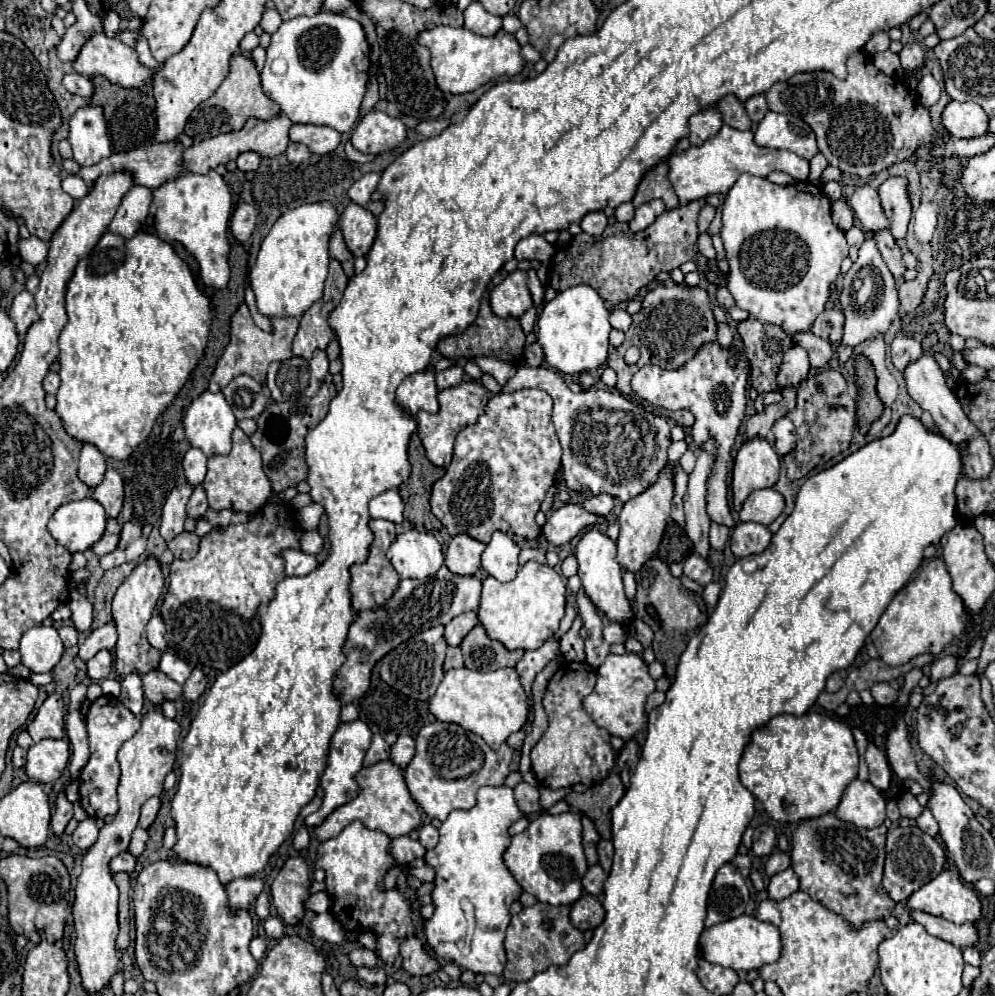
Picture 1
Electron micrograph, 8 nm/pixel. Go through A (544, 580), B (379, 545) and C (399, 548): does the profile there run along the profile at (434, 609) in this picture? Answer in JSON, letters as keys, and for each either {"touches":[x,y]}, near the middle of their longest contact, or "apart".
{"A":{"touches":[479,596]},"B":{"touches":[384,603]},"C":{"touches":[423,578]}}

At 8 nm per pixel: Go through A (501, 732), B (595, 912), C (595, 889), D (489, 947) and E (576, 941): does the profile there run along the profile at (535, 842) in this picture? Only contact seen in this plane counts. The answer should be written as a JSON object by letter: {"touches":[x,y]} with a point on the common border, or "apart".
{"A":"apart","B":{"touches":[577,898]},"C":{"touches":[580,877]},"D":{"touches":[508,867]},"E":{"touches":[553,904]}}

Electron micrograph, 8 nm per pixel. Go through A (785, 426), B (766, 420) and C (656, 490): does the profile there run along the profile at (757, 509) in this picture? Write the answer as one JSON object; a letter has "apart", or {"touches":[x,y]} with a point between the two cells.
{"A":"apart","B":"apart","C":"apart"}

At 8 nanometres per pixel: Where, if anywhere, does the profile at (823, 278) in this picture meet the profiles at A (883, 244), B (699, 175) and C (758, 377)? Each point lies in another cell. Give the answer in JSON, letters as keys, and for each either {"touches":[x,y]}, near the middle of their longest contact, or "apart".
{"A":"apart","B":{"touches":[741,174]},"C":{"touches":[770,323]}}

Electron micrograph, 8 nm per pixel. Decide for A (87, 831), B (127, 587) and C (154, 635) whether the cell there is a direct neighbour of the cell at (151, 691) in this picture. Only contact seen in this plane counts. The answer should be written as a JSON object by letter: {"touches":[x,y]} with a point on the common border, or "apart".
{"A":"apart","B":{"touches":[148,671]},"C":"apart"}

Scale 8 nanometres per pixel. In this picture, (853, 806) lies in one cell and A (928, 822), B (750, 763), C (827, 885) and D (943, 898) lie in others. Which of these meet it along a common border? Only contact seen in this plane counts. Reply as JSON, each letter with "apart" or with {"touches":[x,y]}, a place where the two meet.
{"A":"apart","B":{"touches":[843,792]},"C":{"touches":[855,824]},"D":"apart"}

